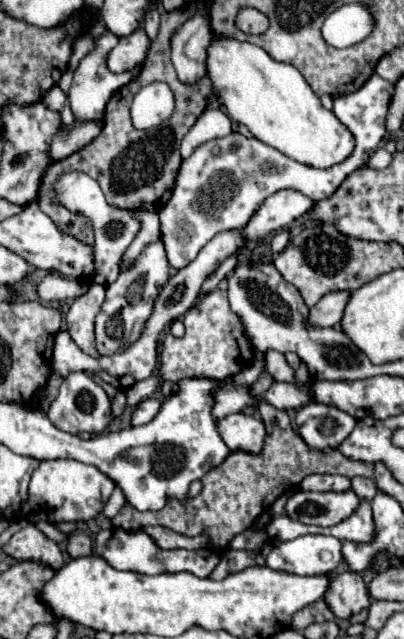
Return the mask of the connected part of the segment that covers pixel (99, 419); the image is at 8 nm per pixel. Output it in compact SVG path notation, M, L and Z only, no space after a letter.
M72 372L60 386L58 398L52 402L48 414L50 422L70 434L88 432L88 434L100 434L112 420L110 416L110 398L106 392L86 374L86 372Z

